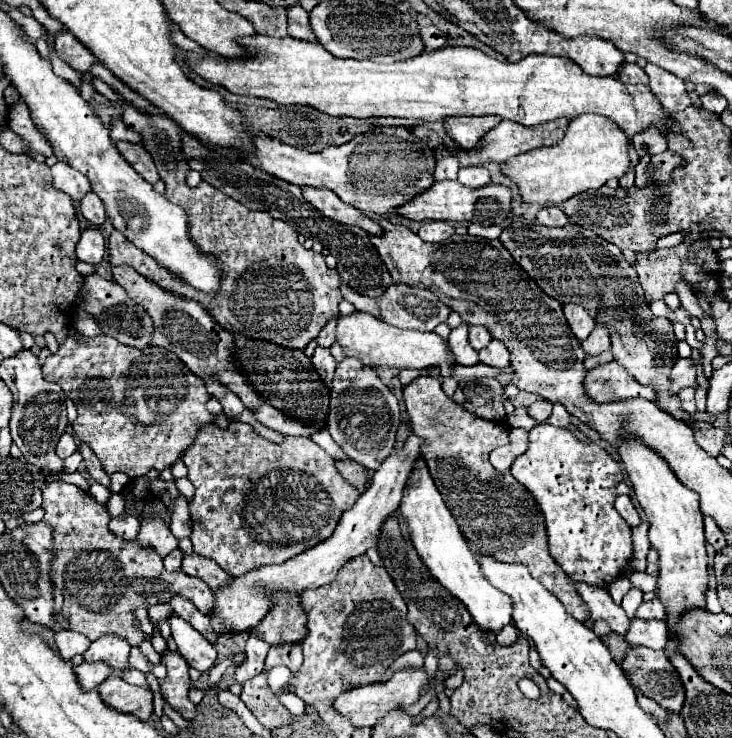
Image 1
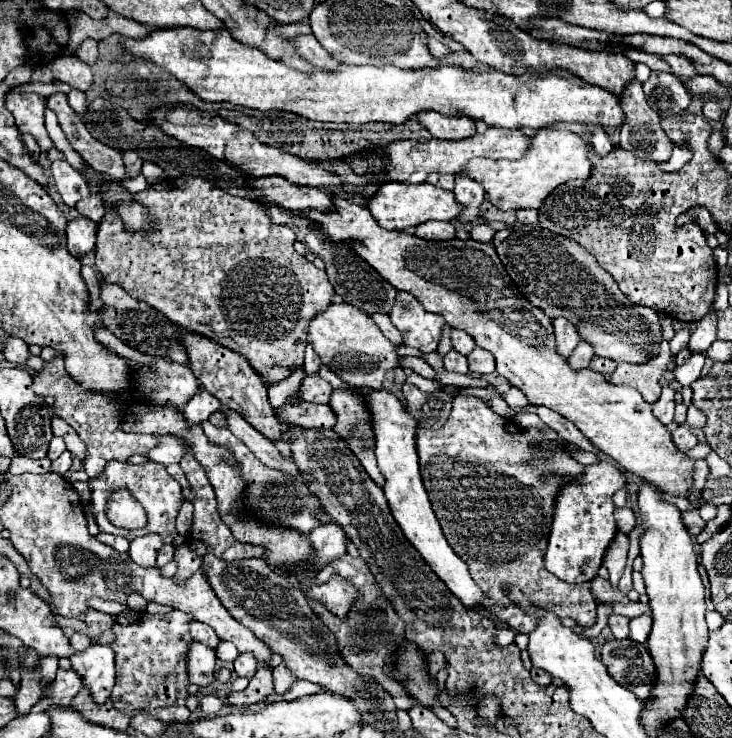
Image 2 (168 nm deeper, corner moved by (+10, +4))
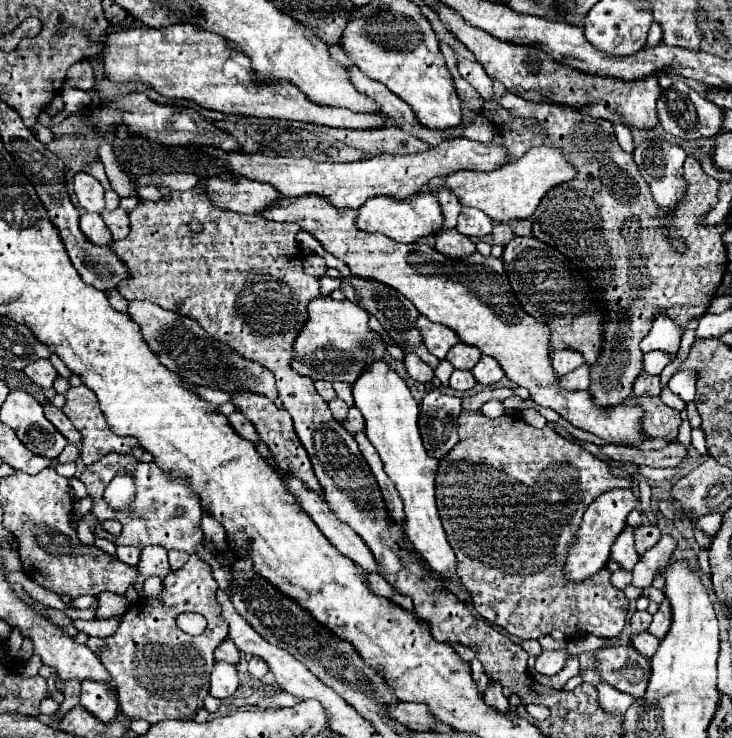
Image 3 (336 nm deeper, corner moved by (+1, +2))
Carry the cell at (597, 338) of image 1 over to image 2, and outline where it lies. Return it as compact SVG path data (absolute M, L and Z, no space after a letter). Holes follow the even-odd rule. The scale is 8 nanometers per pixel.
M579 342L577 348L573 350L573 354L567 358L571 368L579 370L579 368L587 368L589 366L589 360L593 358L593 346L589 346L589 342Z

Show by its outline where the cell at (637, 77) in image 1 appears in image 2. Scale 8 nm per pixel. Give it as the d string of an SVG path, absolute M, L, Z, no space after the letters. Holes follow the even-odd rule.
M631 80L625 88L623 88L623 94L621 94L621 104L625 108L625 114L627 114L627 120L625 124L621 126L621 134L619 134L619 146L637 154L639 158L643 160L651 160L651 162L665 162L669 160L671 156L671 148L673 144L669 142L669 138L665 136L665 132L661 130L659 126L659 114L655 110L651 110L651 106L647 104L647 98L645 98L645 92L643 92L643 86L639 80Z

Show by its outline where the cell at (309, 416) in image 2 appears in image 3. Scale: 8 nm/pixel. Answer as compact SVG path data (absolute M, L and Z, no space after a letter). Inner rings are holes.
M350 408L348 420L344 422L344 428L346 428L350 434L364 432L364 416L358 412L358 408Z

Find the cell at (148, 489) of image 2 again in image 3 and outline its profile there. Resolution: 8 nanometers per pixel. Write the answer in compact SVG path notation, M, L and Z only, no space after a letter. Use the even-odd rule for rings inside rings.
M106 454L102 460L96 460L96 464L86 466L86 470L80 474L80 482L86 486L88 494L94 500L92 516L96 516L98 524L94 528L96 538L106 538L116 546L136 546L136 548L146 548L146 546L162 546L166 550L182 550L188 554L194 554L196 546L202 542L204 534L200 528L200 518L202 518L202 508L198 504L198 496L180 480L166 476L164 470L160 470L154 462L144 464L138 462L132 456L122 456L122 454ZM120 472L132 474L134 478L134 500L130 504L130 510L114 510L106 504L104 500L104 488L112 482L112 478ZM104 520L118 520L122 522L122 534L112 536L102 528Z

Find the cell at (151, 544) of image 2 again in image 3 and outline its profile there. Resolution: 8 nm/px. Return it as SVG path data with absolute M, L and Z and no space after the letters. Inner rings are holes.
M146 546L142 550L140 556L140 564L138 564L138 582L144 582L150 576L168 576L170 564L168 564L168 556L166 550L162 546Z

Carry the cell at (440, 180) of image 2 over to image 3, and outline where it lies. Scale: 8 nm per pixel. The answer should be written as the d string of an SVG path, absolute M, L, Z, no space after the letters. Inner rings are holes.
M440 190L438 192L438 202L440 202L440 208L442 208L442 216L444 216L444 224L442 224L440 230L456 228L456 218L458 218L462 206L458 204L458 198L454 196L454 192Z

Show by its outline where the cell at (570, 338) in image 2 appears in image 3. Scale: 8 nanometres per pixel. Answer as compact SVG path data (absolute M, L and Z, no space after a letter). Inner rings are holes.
M560 350L552 356L552 368L558 372L558 376L566 376L566 372L572 372L574 368L582 366L584 358L576 350Z

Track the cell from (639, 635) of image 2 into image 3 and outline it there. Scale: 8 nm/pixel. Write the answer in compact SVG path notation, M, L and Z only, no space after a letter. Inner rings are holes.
M666 600L660 604L660 610L654 614L654 620L650 624L650 634L654 634L656 638L662 640L662 636L666 636L666 632L670 630L670 604L666 604Z

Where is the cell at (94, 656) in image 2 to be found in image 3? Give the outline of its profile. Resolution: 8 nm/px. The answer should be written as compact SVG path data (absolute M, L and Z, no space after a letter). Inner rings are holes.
M82 682L82 696L80 696L80 706L92 716L96 716L100 722L110 722L118 716L118 702L114 692L100 682Z

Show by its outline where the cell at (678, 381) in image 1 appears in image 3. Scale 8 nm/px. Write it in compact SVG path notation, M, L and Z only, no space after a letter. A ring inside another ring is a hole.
M642 372L634 382L634 396L658 396L658 394L660 394L660 378Z

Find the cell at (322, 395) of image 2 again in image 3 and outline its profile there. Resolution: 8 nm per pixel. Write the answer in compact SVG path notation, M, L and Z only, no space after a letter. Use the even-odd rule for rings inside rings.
M336 398L336 400L334 400L334 402L330 402L328 406L330 406L330 410L332 410L332 416L342 424L342 422L346 420L346 414L348 414L348 406L346 406L346 402Z

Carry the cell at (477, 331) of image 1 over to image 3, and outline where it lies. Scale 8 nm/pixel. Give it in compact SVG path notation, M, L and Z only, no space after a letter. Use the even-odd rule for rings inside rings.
M456 344L454 348L450 348L450 352L446 354L446 360L456 368L456 370L472 370L476 366L476 362L480 360L482 352L474 346L468 344Z

